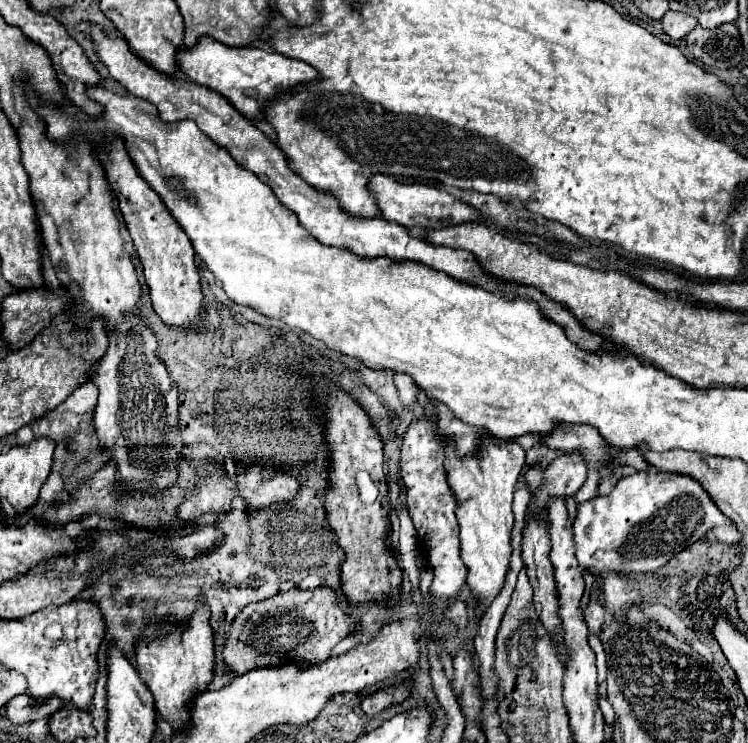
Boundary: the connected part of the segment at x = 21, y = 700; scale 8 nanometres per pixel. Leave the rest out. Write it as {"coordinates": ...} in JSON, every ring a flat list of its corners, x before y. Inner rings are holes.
{"coordinates":[[18,696,14,700,8,702,6,706,6,716,14,722,14,724,24,724,24,722,34,722,36,718,50,718,50,714,56,710,56,706,42,698,26,698,26,696]]}

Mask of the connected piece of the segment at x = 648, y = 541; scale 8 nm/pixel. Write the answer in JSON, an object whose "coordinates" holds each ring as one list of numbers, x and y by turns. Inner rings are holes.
{"coordinates":[[636,472,628,478,622,478,610,496,592,498,578,506,578,516,574,522,574,542,576,558,582,568,598,570,600,580,604,572,652,572,664,566,672,556,694,544,708,530,716,526,730,526,732,520,726,518,718,506,712,502,708,492,690,476,676,472]]}

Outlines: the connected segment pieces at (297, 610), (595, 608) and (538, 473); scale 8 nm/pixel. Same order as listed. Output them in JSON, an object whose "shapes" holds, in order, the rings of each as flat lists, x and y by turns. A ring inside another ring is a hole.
{"shapes":[[[320,586,314,590,292,588,288,592,278,592,256,604,248,604,240,612,240,624,230,624,230,636,222,652,226,668,230,672,246,674,262,666,282,666,286,662,324,662,330,650,350,636,358,620,350,624,348,608,342,608,336,590,330,586]],[[590,602,584,610,584,618,588,622,588,630,590,634,600,634,602,626,604,626,604,608,598,602]],[[530,468,526,472,526,482,528,482,528,486,530,486,532,494,534,494,538,490,538,486,542,484,542,470,540,468]]]}

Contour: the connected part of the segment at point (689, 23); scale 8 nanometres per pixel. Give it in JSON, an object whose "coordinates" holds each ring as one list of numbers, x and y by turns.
{"coordinates":[[672,10,668,14,664,14,664,18,662,18,662,30,672,40,680,40,690,30,694,30,696,24,698,24,696,18,690,18,690,16,682,14,682,12,672,12]]}

